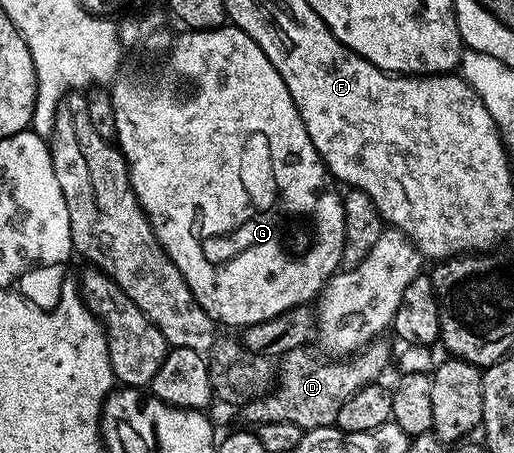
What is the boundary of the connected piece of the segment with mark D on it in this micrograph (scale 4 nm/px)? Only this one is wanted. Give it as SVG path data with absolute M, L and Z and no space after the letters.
M374 340L366 344L356 354L344 360L329 360L324 357L313 358L309 348L289 351L279 358L275 366L275 385L269 393L246 402L240 407L249 424L263 422L290 422L302 432L311 428L323 428L336 423L339 408L359 392L359 388L372 386L385 370L389 362L389 346L385 340Z

